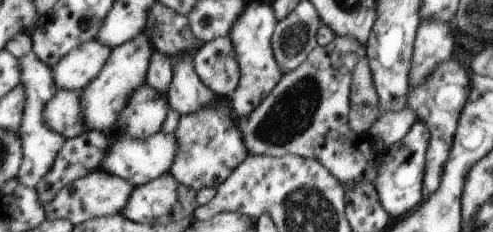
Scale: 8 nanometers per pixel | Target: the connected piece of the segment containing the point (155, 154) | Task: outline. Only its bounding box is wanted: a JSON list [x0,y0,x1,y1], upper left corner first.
[101,131,177,187]

